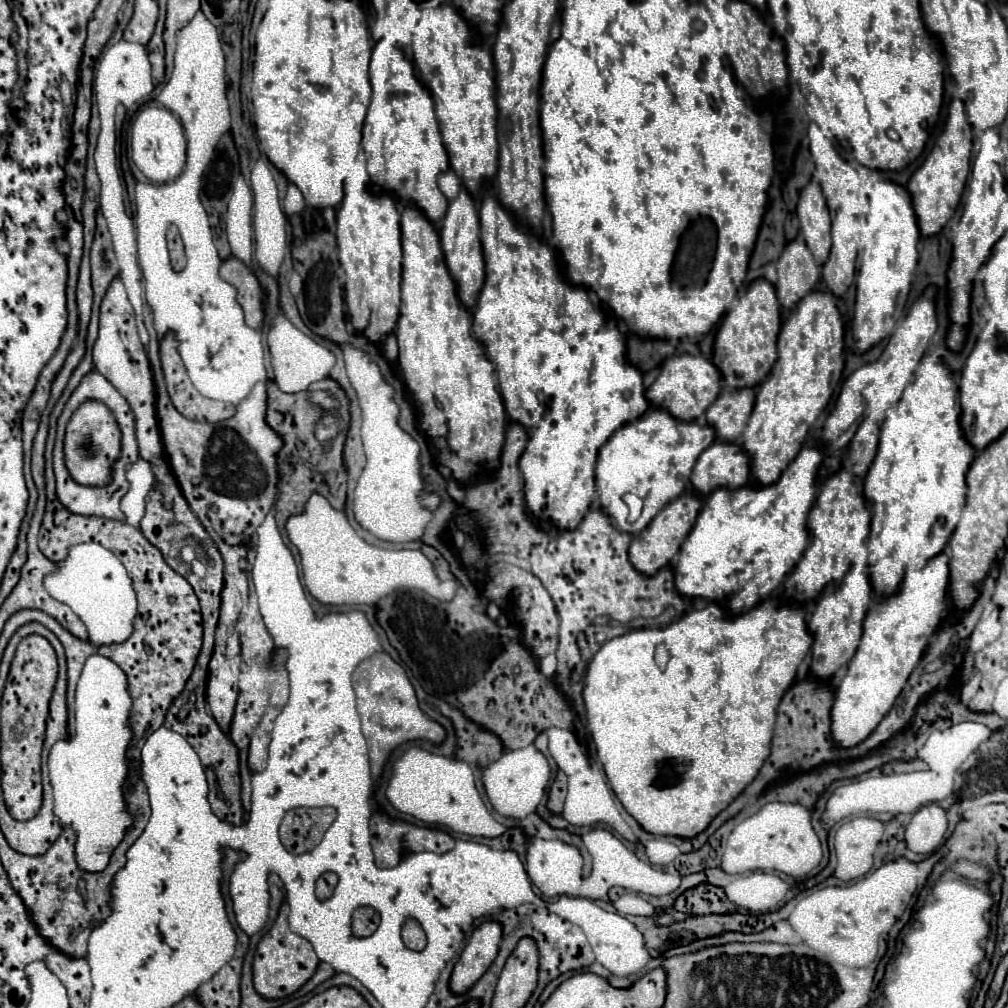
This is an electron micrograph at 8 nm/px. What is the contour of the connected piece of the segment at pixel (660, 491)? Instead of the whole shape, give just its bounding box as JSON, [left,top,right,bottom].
[596,409,716,533]

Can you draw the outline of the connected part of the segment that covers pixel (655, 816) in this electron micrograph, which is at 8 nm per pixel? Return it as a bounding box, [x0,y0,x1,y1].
[582,599,812,839]

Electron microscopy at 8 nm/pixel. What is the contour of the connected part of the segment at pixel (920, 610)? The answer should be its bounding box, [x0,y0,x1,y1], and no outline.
[830,553,948,749]

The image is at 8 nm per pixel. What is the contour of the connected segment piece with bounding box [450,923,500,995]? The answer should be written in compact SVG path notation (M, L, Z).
M482 923L466 943L450 977L450 991L454 995L466 993L492 965L500 945L500 925Z

